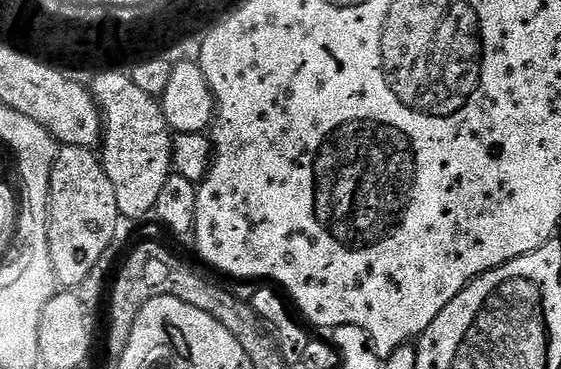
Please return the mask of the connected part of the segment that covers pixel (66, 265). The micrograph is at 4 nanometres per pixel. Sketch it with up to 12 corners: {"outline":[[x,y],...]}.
{"outline":[[59,147],[50,260],[80,288],[122,225],[95,149]]}

